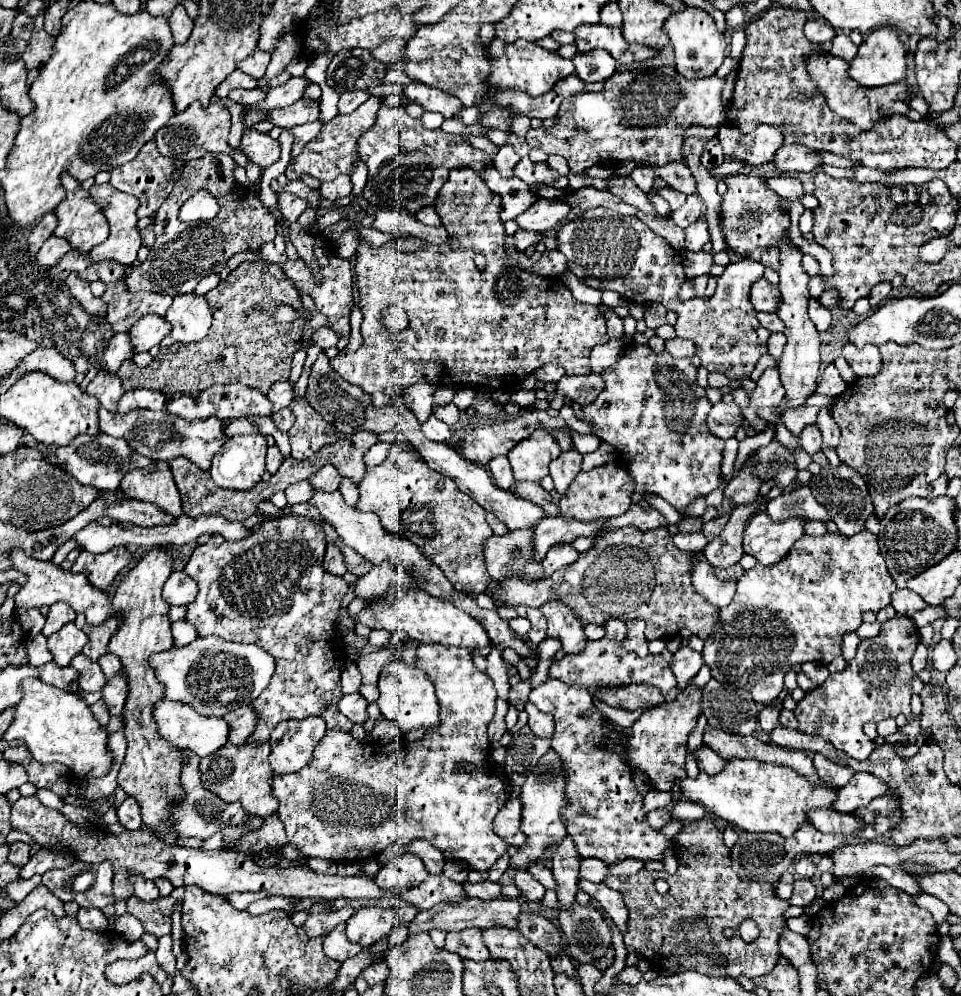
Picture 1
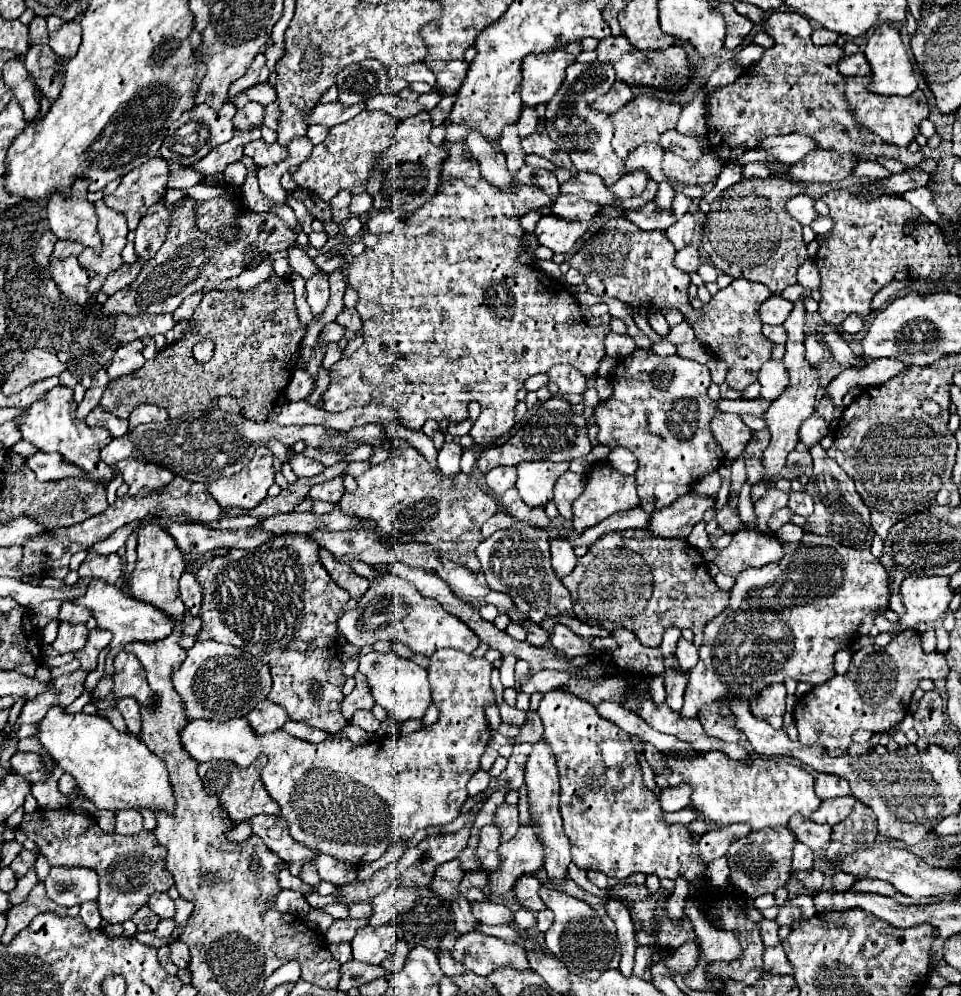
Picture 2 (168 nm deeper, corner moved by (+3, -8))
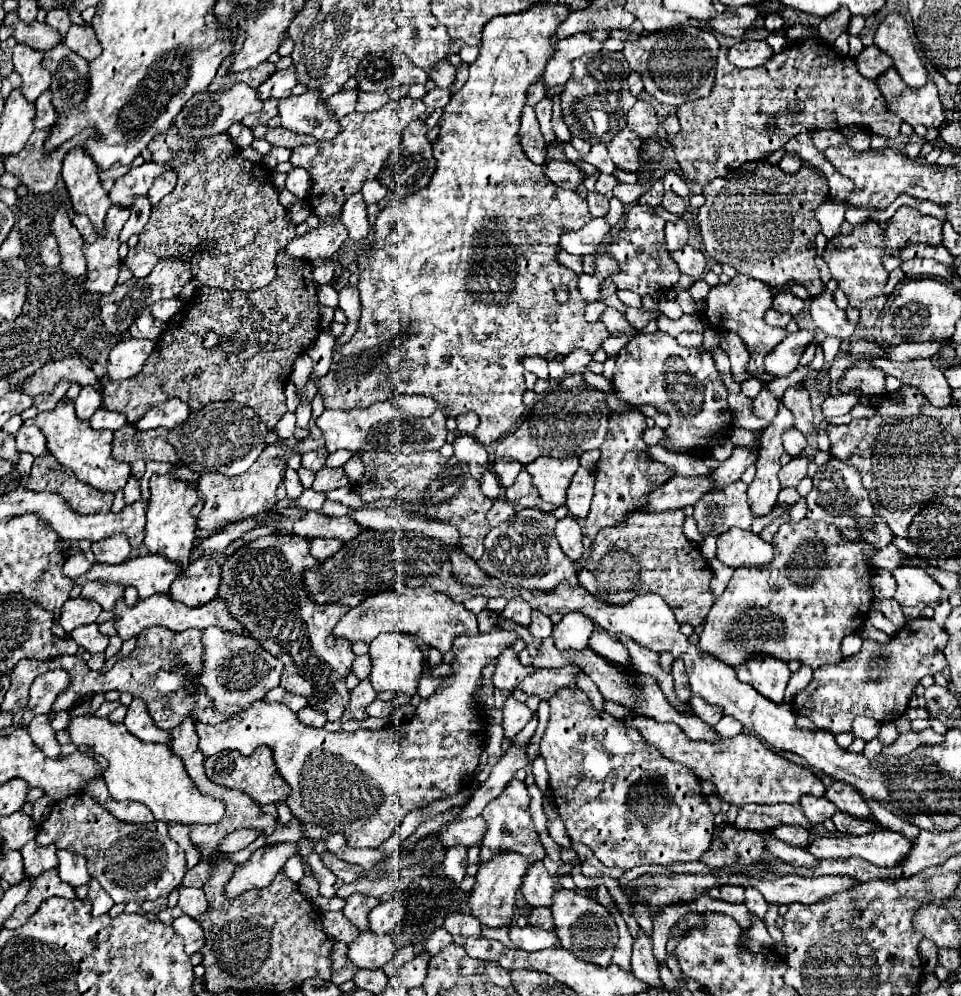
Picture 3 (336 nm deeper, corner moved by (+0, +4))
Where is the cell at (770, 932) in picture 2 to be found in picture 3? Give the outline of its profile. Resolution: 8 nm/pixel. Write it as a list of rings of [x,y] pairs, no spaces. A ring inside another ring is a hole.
[[[745,888],[745,906],[759,918],[765,918],[769,904],[763,900],[763,894],[755,888]]]

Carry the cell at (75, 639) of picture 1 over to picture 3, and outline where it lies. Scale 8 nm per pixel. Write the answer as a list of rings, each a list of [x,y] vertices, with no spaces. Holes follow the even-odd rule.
[[[81,596],[69,598],[61,608],[61,626],[67,634],[71,634],[77,626],[93,624],[101,614],[101,606],[93,600],[85,600]]]

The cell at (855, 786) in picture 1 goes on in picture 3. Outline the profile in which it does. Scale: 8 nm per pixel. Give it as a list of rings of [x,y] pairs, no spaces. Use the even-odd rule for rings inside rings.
[[[805,794],[801,796],[801,808],[805,812],[805,816],[809,818],[811,826],[819,826],[823,824],[825,820],[832,818],[837,812],[836,806],[826,798],[817,798],[817,796],[811,796],[811,794]]]

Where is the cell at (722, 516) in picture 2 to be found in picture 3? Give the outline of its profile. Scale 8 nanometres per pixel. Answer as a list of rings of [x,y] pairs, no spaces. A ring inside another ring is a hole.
[[[741,480],[703,494],[693,510],[697,528],[705,538],[721,536],[733,526],[745,530],[753,522],[751,508],[747,508],[747,484]]]

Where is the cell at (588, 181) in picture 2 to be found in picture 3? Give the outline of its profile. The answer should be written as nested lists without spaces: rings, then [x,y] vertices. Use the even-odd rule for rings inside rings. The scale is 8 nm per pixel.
[[[545,160],[543,162],[543,174],[557,186],[575,190],[581,184],[581,172],[575,164],[571,162],[561,162],[561,160]]]

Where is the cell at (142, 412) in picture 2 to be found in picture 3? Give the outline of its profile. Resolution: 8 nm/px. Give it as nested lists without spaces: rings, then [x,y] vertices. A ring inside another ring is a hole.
[[[167,400],[161,406],[155,406],[147,412],[147,416],[143,420],[139,420],[139,424],[135,424],[135,428],[139,430],[149,430],[149,428],[175,428],[179,424],[183,424],[187,420],[187,416],[191,414],[191,408],[181,402],[181,400]]]

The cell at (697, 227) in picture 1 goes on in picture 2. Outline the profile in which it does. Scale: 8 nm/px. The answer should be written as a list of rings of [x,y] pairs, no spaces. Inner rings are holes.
[[[686,246],[686,248],[682,248],[678,254],[676,254],[676,258],[674,258],[674,262],[676,262],[676,268],[680,268],[680,270],[684,270],[684,272],[696,272],[698,270],[698,266],[700,266],[700,254],[698,254],[698,248],[696,246]]]

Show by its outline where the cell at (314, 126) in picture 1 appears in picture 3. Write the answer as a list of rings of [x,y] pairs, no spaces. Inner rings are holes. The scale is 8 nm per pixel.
[[[343,90],[343,92],[337,92],[335,96],[327,98],[327,104],[337,118],[343,118],[351,110],[355,110],[355,102],[357,102],[359,94],[361,94],[361,90]]]

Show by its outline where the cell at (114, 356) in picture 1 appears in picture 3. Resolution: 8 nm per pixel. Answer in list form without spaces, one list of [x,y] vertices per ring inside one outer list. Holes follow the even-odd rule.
[[[83,388],[75,400],[75,414],[79,420],[89,420],[95,410],[101,408],[101,396],[95,388]]]

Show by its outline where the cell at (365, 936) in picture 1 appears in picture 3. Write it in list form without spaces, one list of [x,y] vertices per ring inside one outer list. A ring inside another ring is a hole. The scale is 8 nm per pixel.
[[[361,932],[361,936],[355,938],[353,944],[349,944],[347,956],[357,968],[377,970],[387,960],[391,960],[395,950],[397,948],[395,948],[395,942],[393,942],[393,934],[375,936],[373,932]]]

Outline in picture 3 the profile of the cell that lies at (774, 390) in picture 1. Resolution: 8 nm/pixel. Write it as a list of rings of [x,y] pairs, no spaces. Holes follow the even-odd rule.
[[[797,330],[775,346],[765,358],[765,372],[771,376],[787,376],[799,364],[803,350],[813,342],[813,330]]]

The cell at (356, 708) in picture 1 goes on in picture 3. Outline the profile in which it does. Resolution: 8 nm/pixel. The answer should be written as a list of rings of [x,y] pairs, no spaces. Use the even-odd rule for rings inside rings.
[[[375,700],[375,702],[367,708],[367,716],[373,716],[373,718],[385,718],[385,716],[389,716],[393,710],[395,710],[395,702],[393,702],[393,700],[389,700],[389,702]]]

